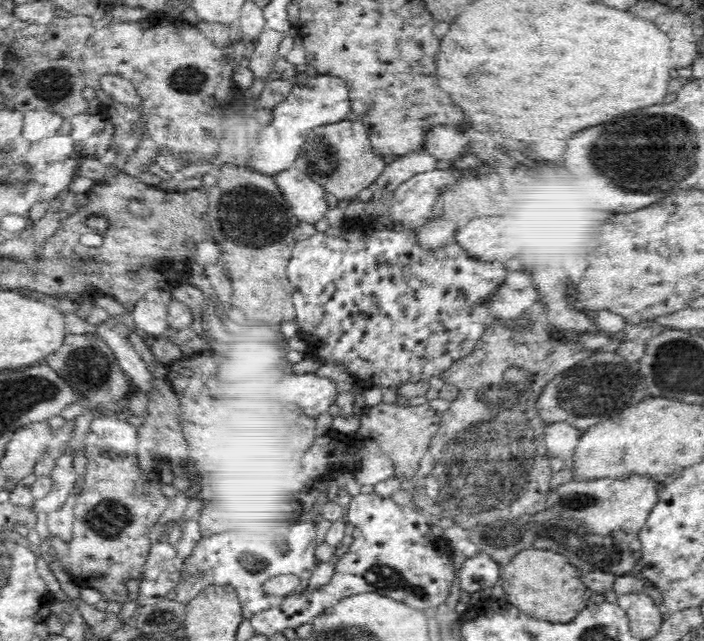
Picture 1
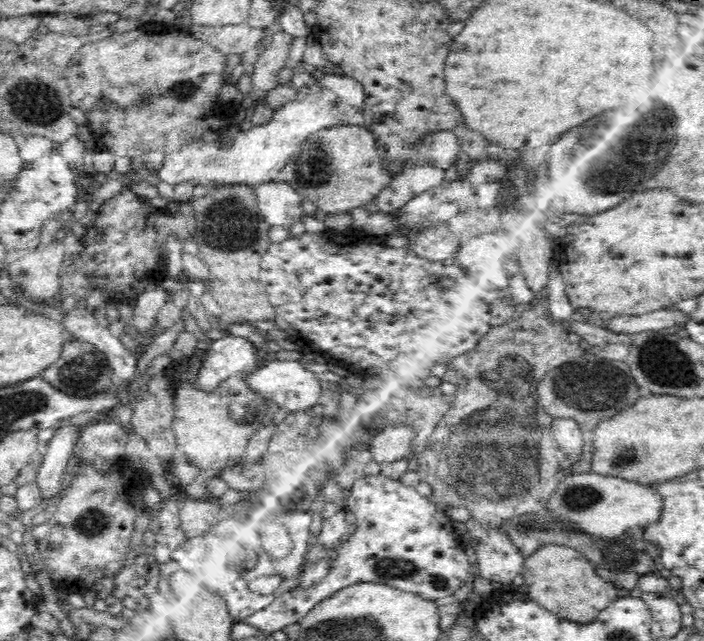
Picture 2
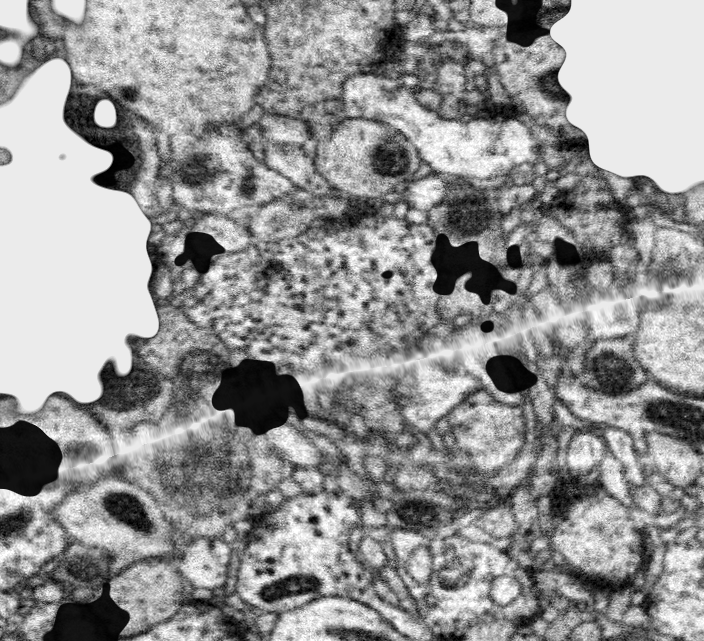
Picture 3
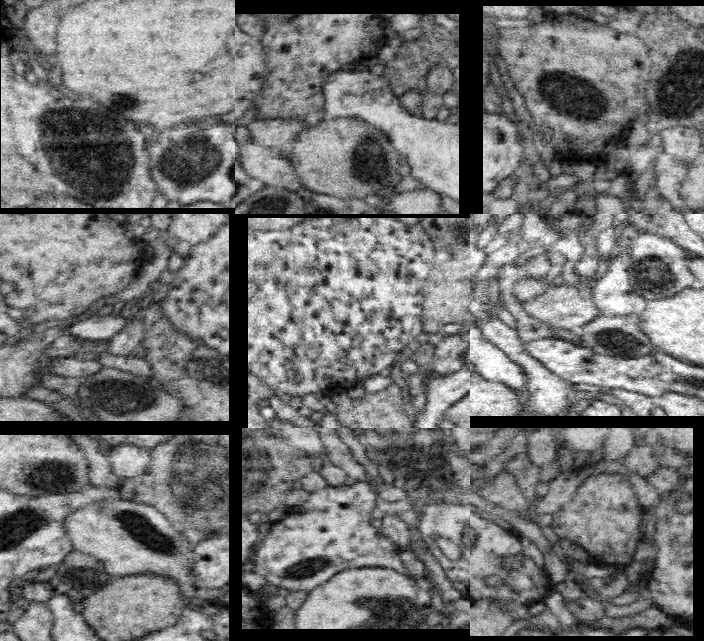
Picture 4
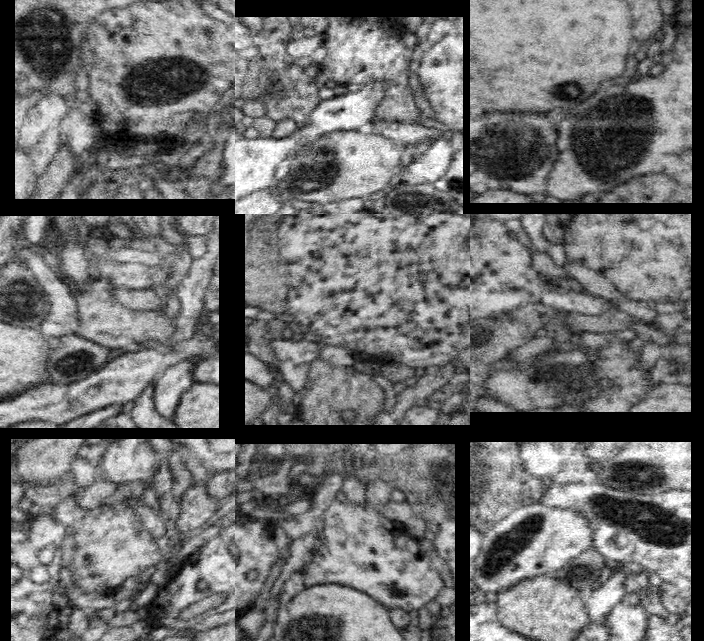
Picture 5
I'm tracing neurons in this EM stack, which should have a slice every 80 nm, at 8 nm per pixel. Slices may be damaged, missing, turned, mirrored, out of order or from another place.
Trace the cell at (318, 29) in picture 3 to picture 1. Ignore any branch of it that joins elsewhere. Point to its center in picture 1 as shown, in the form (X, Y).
(380, 43)

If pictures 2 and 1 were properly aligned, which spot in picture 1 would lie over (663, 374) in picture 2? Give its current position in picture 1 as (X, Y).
(672, 374)

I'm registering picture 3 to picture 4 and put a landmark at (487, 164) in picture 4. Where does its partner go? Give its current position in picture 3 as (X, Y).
(490, 159)

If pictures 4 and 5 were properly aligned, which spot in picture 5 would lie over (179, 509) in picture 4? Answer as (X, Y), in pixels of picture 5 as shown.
(496, 506)

